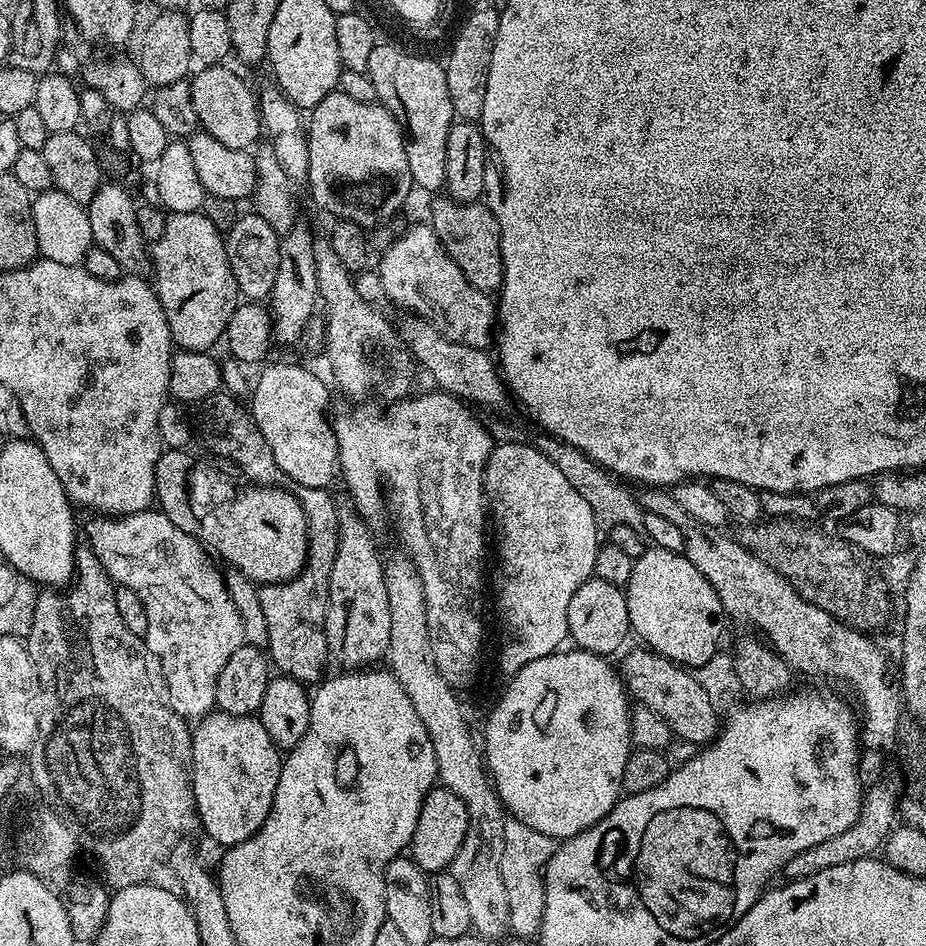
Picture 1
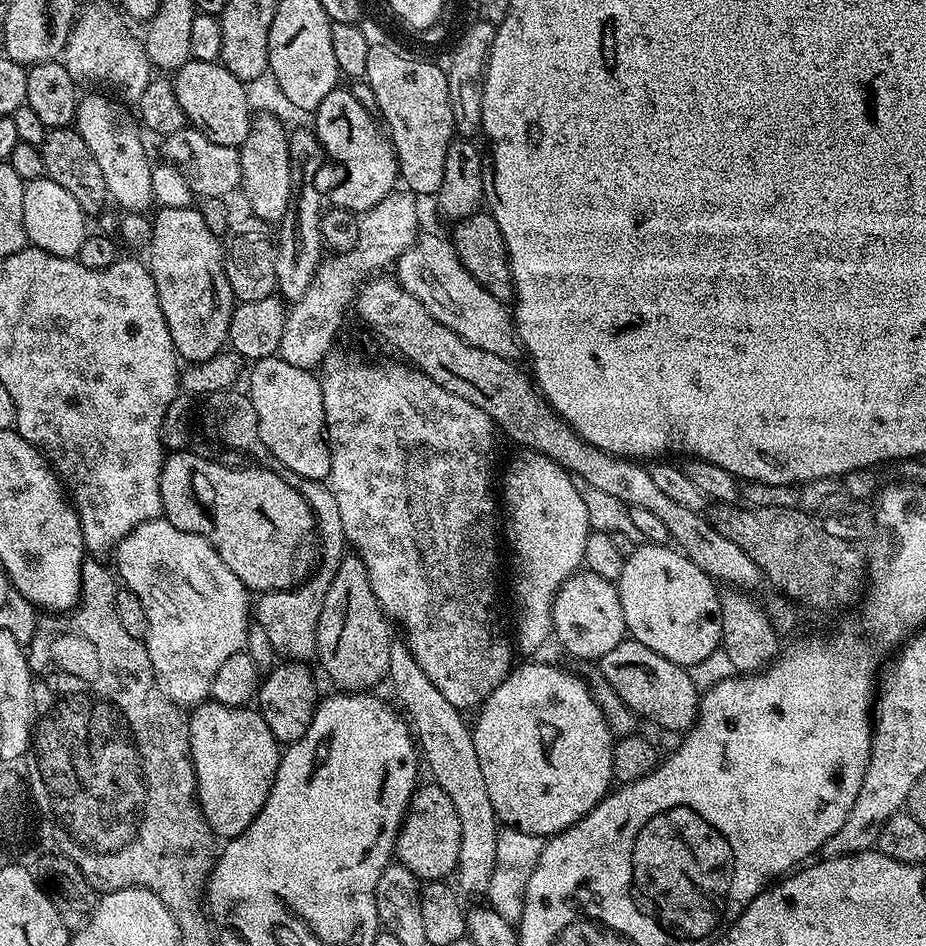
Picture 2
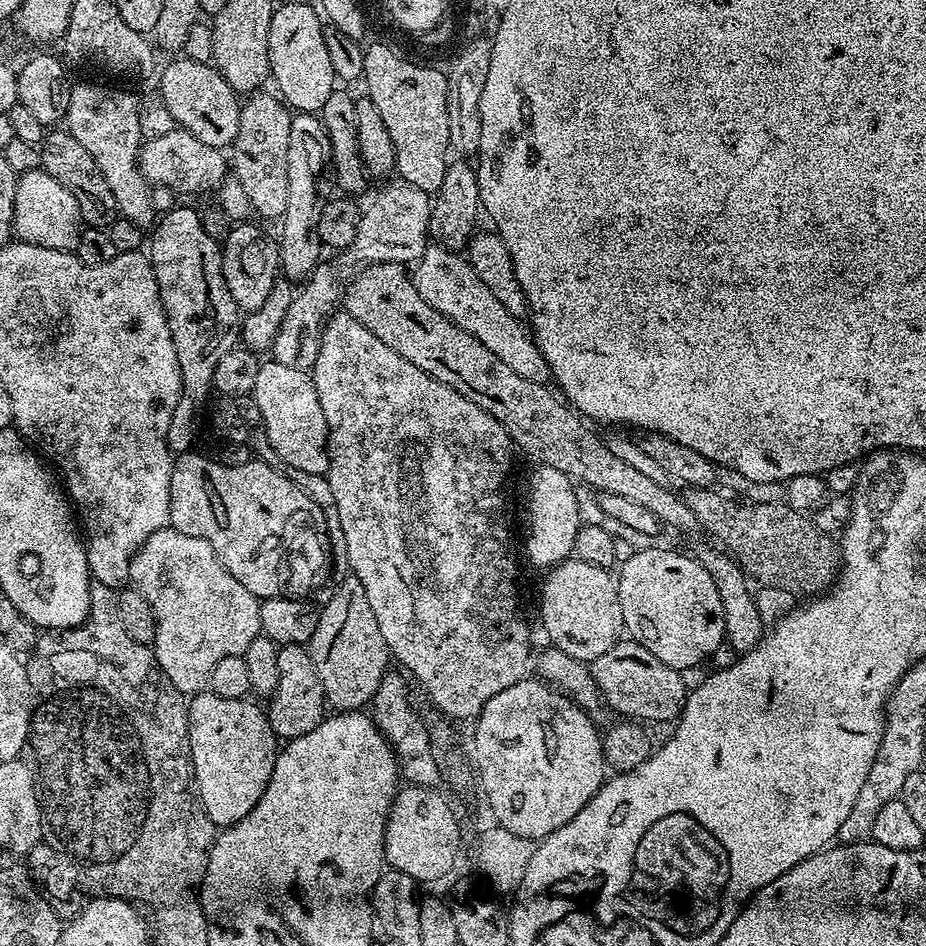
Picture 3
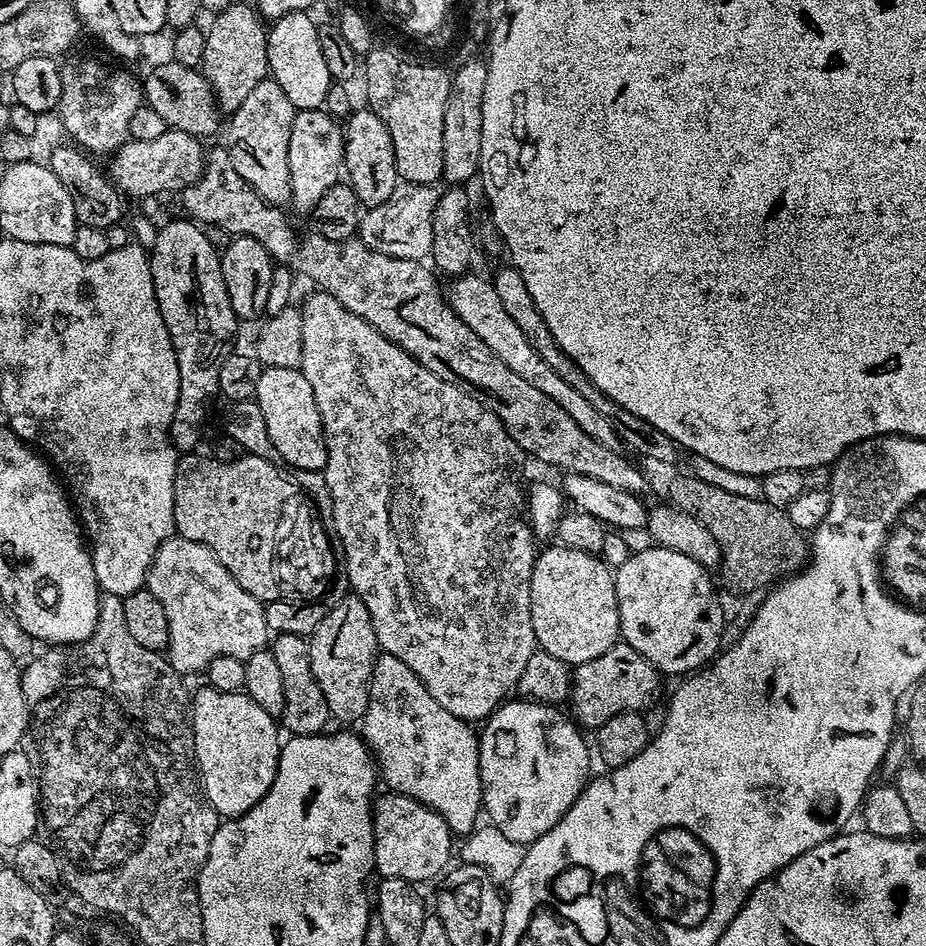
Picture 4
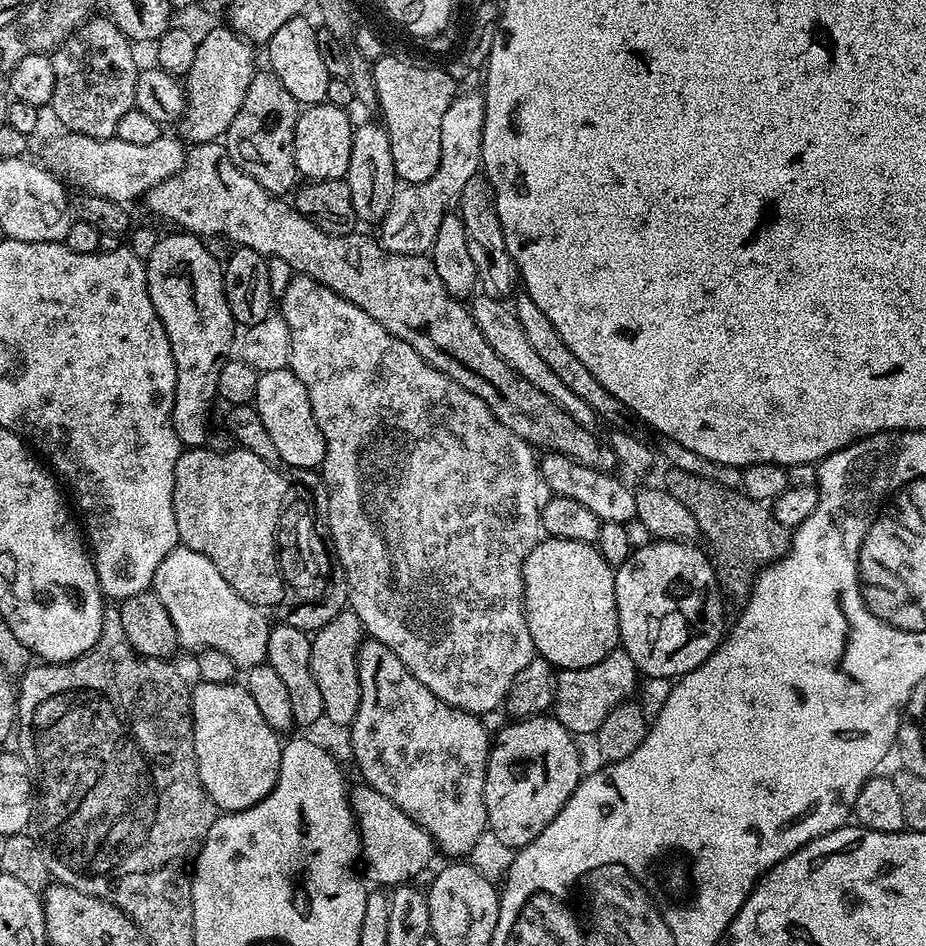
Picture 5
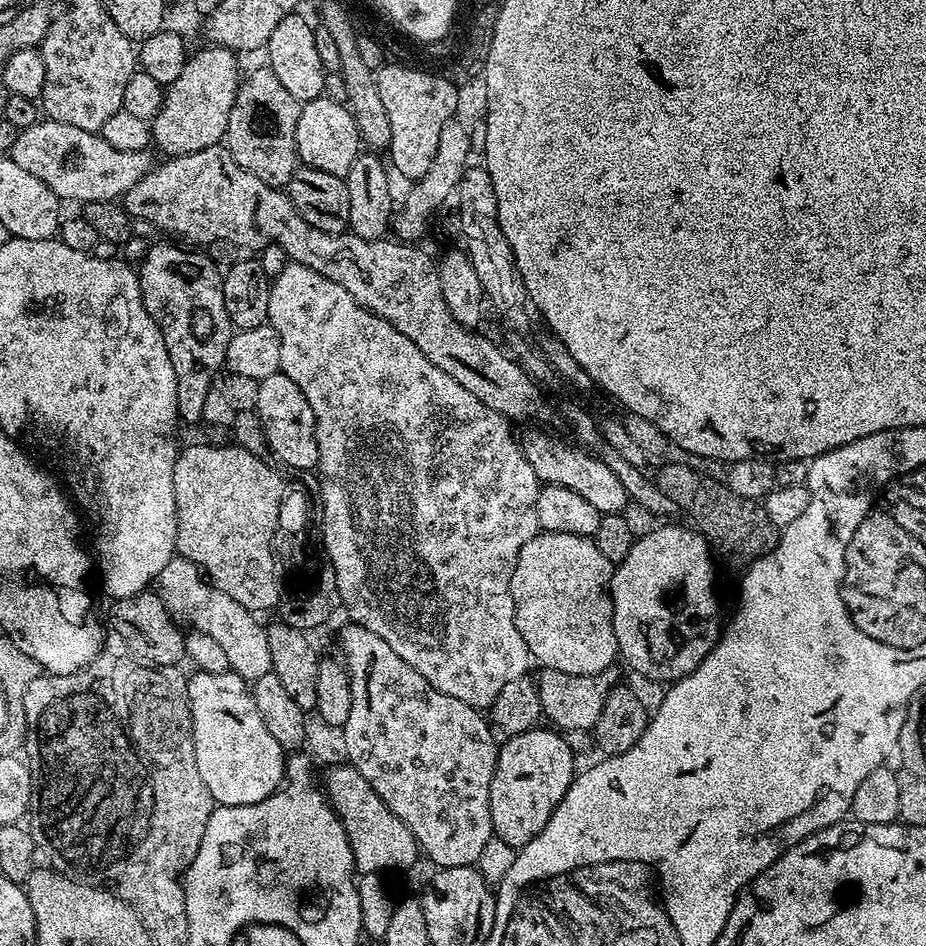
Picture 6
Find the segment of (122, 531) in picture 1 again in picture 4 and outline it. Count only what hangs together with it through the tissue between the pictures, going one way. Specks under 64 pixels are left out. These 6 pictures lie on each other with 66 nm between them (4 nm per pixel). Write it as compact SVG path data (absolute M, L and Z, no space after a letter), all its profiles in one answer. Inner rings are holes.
M175 534L162 542L162 546L154 554L152 565L148 567L146 588L154 594L154 598L158 598L158 602L162 602L162 610L166 610L166 622L169 626L166 655L168 661L181 674L187 674L192 664L200 670L207 669L208 664L219 656L248 660L250 654L261 651L269 643L265 605L246 594L246 590L242 590L242 586L234 582L230 570L226 570L226 566L218 562L218 558L209 548L198 542L190 542Z

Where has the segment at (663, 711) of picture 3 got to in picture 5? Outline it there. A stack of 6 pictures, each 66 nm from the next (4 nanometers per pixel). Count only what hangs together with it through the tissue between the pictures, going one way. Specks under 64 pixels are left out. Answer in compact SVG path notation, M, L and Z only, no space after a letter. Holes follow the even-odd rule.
M618 646L609 656L602 658L602 662L598 662L594 666L562 668L555 673L554 715L557 722L566 726L566 730L573 736L577 738L591 737L600 729L602 722L606 722L606 714L610 714L610 710L614 710L614 706L631 701L637 692L638 673L634 662L630 658L630 654L626 654L623 647Z

